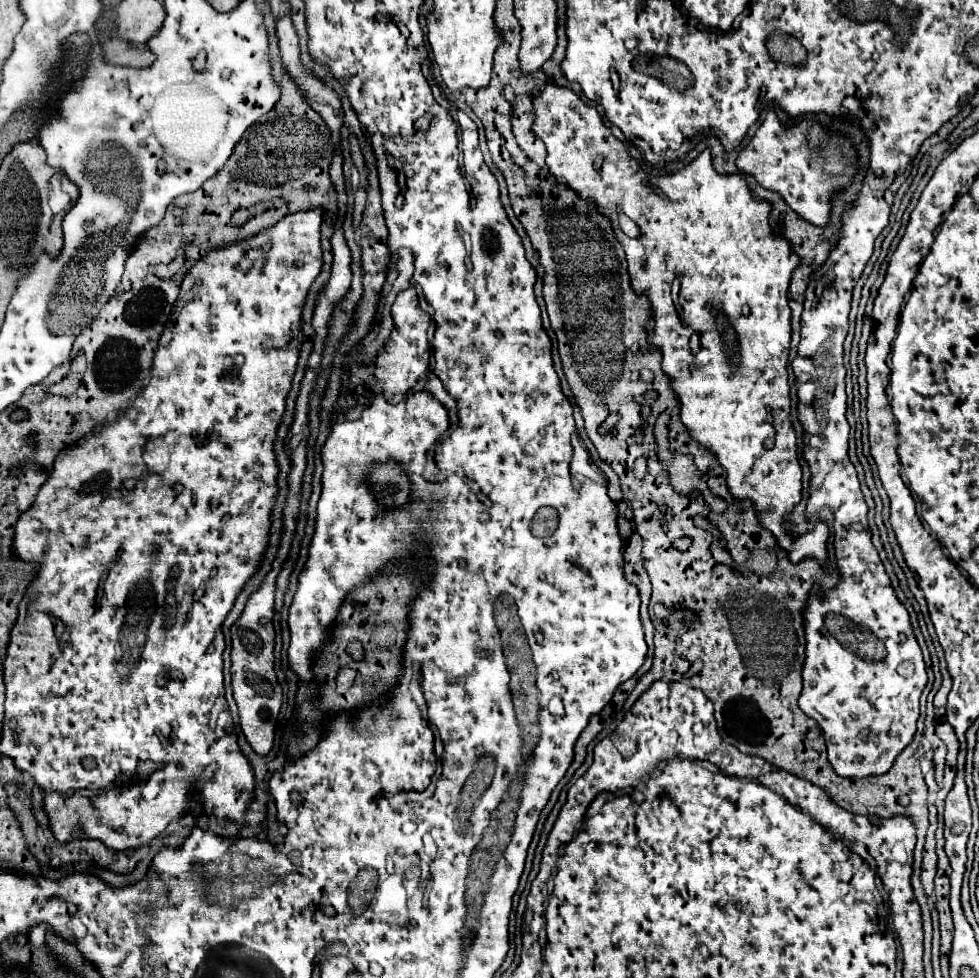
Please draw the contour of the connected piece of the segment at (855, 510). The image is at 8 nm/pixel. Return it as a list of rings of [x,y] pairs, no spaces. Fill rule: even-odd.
[[[814,425],[814,429],[810,429],[810,433],[804,435],[804,459],[808,461],[810,465],[810,473],[812,473],[812,485],[810,485],[810,501],[808,501],[808,511],[810,513],[816,513],[820,511],[824,505],[828,505],[832,511],[834,511],[834,529],[836,529],[836,541],[834,541],[834,547],[836,547],[836,565],[838,565],[838,571],[842,575],[842,581],[838,581],[836,589],[832,589],[828,595],[826,595],[826,601],[810,601],[810,609],[806,609],[806,669],[802,671],[802,679],[804,679],[804,691],[800,695],[800,709],[808,715],[808,717],[818,717],[818,725],[824,733],[824,739],[826,739],[826,747],[828,747],[828,761],[834,769],[836,775],[840,777],[870,777],[870,775],[884,775],[890,771],[890,767],[894,765],[894,759],[904,751],[904,747],[908,747],[912,743],[912,737],[916,733],[916,721],[918,721],[918,701],[920,701],[920,693],[922,689],[926,687],[928,683],[928,675],[926,675],[926,667],[924,667],[924,659],[922,659],[922,651],[918,647],[918,641],[916,641],[916,635],[914,635],[914,629],[912,629],[912,623],[910,623],[910,615],[908,611],[904,611],[904,605],[896,599],[896,593],[890,585],[890,577],[886,575],[884,571],[884,565],[878,557],[878,551],[876,547],[872,545],[872,539],[870,539],[870,529],[868,529],[867,513],[868,507],[864,500],[864,495],[860,491],[860,483],[858,483],[858,477],[856,477],[856,469],[854,465],[850,463],[848,459],[848,435],[850,435],[850,429],[822,429],[822,425]],[[856,659],[864,661],[866,665],[858,665]],[[904,661],[910,661],[914,663],[914,673],[910,677],[902,677],[898,675],[898,665],[904,663]]]

